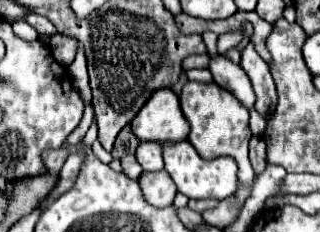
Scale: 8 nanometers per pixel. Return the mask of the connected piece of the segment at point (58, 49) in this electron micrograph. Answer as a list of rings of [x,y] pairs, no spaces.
[[[57,33],[55,37],[51,37],[51,51],[55,55],[55,59],[61,65],[71,65],[75,59],[75,51],[77,51],[77,41],[73,37],[61,35]]]

